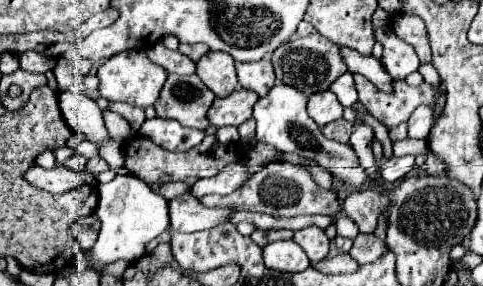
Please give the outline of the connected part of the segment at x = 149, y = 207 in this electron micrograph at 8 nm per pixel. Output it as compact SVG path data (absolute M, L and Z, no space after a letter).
M120 170L112 182L98 184L96 188L98 188L96 216L100 218L102 228L100 228L96 244L90 250L90 258L80 256L72 264L76 268L94 266L100 270L102 266L116 262L116 260L124 260L124 262L138 260L140 256L146 254L148 242L152 242L158 234L164 232L164 220L168 228L168 222L170 222L168 220L168 200L152 192L152 188L146 182L138 180L126 170Z

